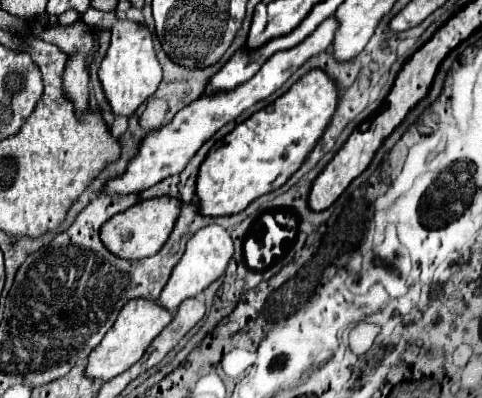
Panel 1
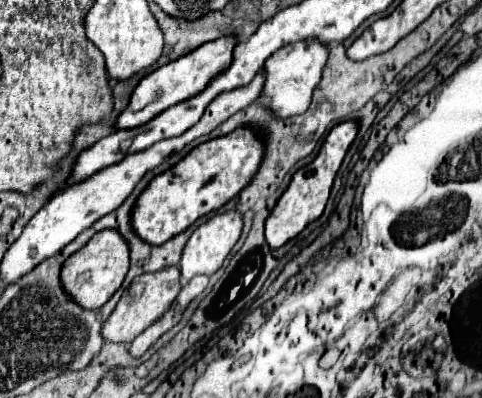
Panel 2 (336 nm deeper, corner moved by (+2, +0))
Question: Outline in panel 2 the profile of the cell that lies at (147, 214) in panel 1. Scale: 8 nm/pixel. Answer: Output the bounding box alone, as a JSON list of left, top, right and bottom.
[60,231,130,309]

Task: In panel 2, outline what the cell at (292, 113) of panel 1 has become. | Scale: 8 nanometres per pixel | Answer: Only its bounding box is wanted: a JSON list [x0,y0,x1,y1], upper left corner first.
[132,129,264,245]

